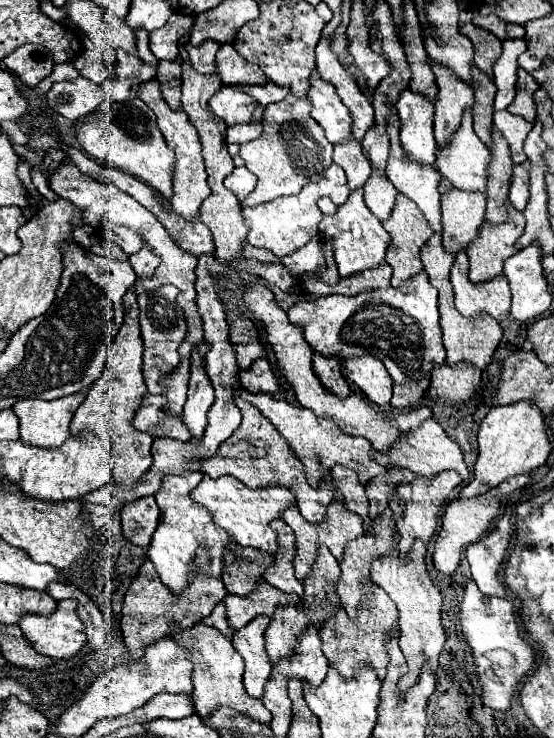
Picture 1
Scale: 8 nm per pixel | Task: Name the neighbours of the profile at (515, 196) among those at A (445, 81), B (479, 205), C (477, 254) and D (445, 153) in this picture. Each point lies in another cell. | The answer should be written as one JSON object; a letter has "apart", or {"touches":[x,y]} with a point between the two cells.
{"A":"apart","B":"apart","C":{"touches":[513,206]},"D":"apart"}

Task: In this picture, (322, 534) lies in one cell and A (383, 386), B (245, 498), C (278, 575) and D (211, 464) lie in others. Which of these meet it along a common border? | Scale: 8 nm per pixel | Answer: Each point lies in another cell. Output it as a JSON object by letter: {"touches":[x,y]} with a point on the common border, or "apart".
{"A":"apart","B":{"touches":[285,508]},"C":{"touches":[295,549]},"D":{"touches":[325,512]}}

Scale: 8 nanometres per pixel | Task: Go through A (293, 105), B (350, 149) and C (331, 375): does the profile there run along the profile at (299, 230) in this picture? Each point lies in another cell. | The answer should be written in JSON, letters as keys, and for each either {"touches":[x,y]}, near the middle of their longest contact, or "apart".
{"A":{"touches":[291,194]},"B":{"touches":[345,174]},"C":"apart"}

